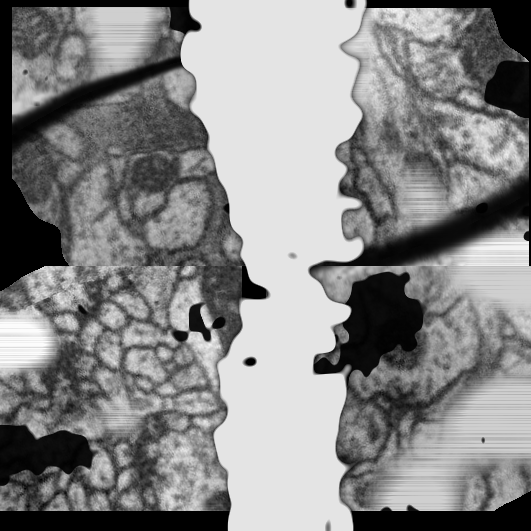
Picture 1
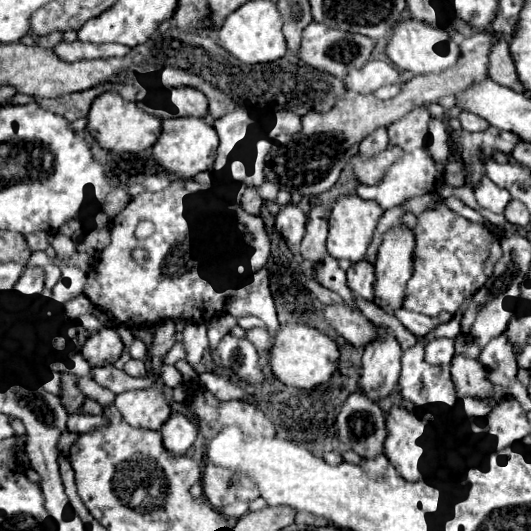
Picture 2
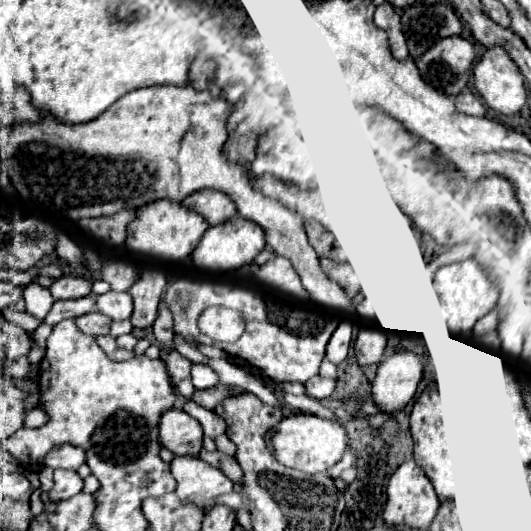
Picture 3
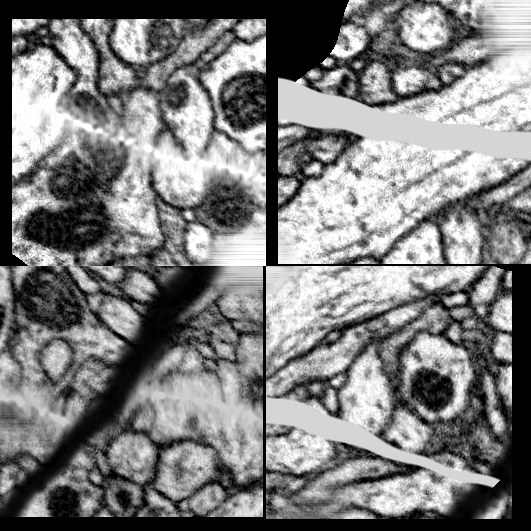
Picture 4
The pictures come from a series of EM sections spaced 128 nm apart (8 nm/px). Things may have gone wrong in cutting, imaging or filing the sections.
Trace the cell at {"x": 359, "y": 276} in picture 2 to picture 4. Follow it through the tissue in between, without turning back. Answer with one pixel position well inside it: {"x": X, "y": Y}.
{"x": 368, "y": 397}

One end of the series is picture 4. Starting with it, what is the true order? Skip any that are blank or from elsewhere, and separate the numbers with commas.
4, 3, 1, 2

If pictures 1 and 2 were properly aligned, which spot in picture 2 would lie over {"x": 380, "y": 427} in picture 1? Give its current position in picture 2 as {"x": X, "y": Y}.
{"x": 463, "y": 224}

